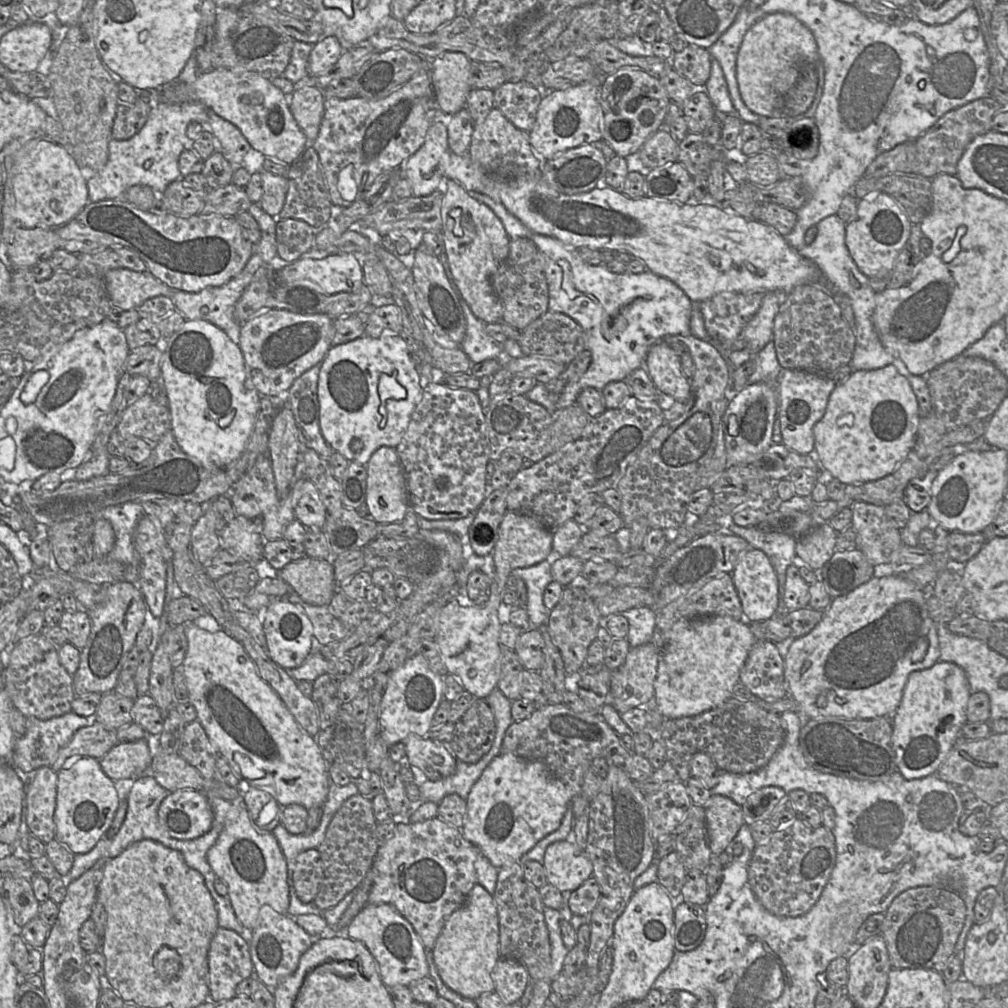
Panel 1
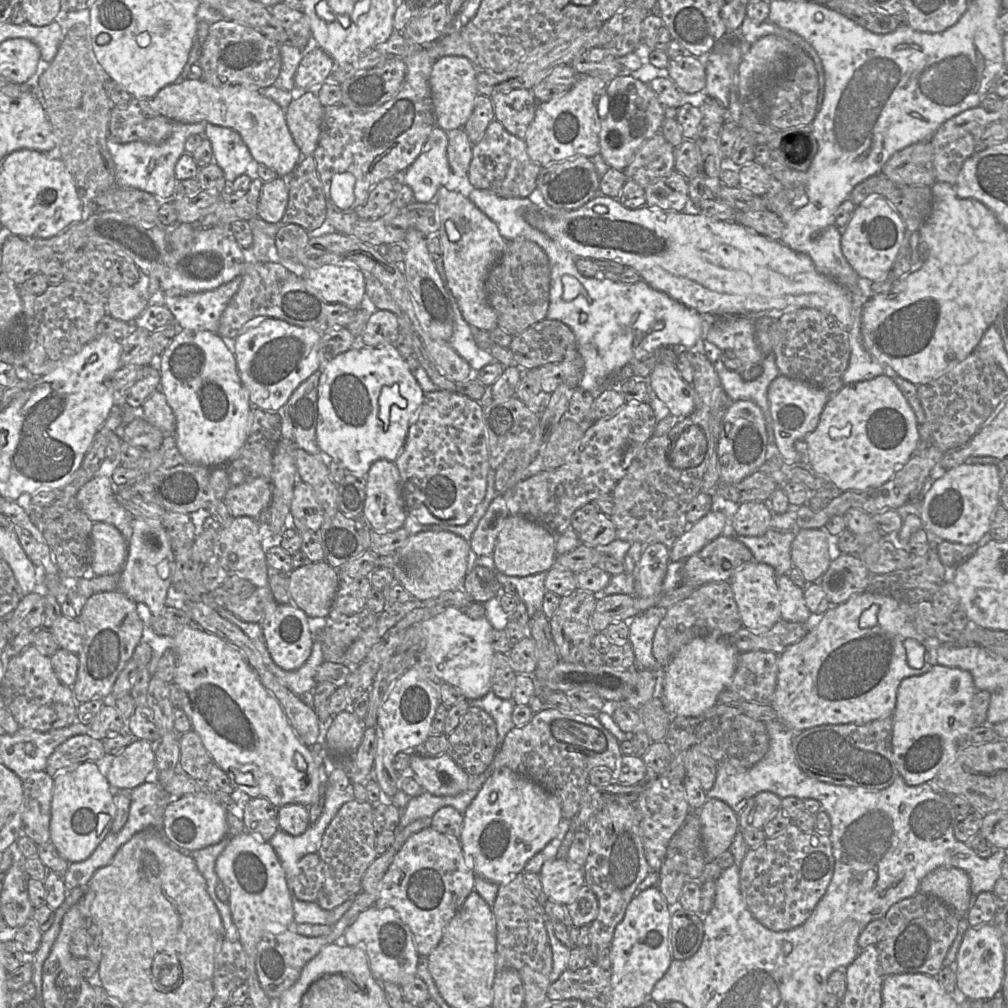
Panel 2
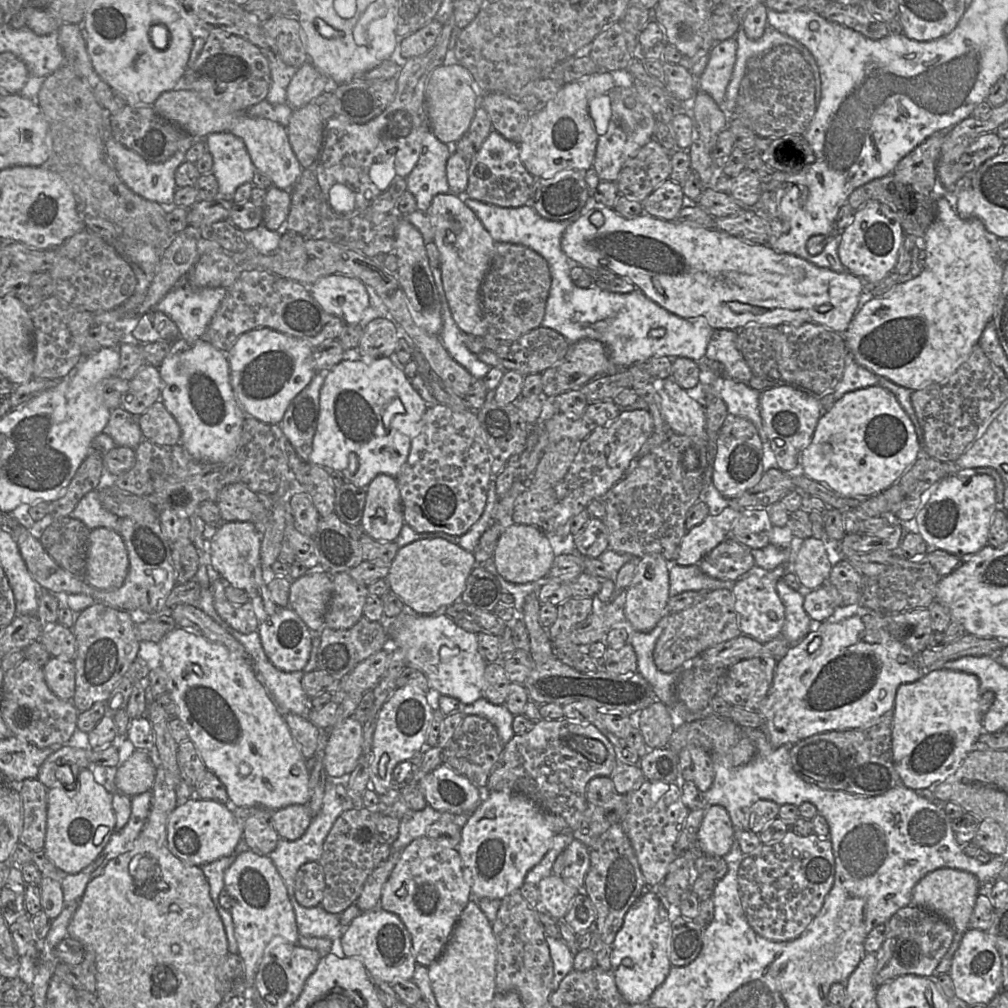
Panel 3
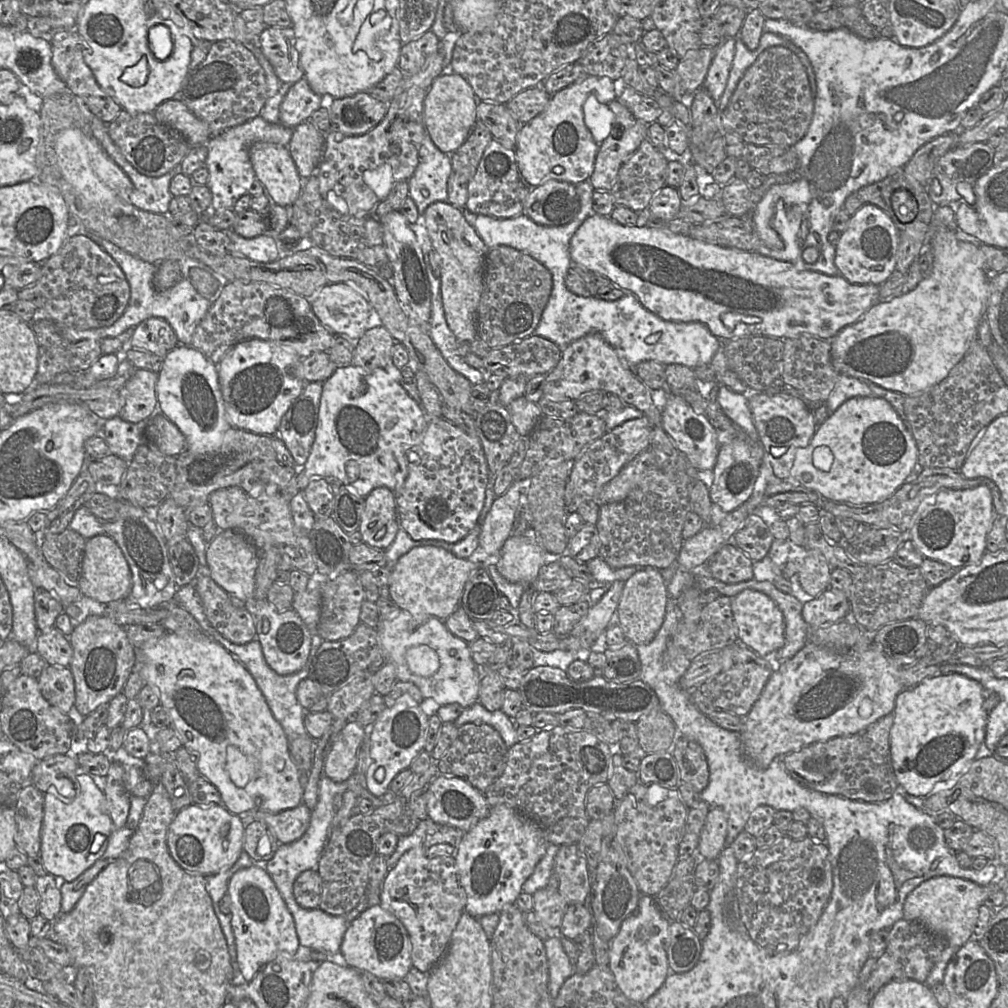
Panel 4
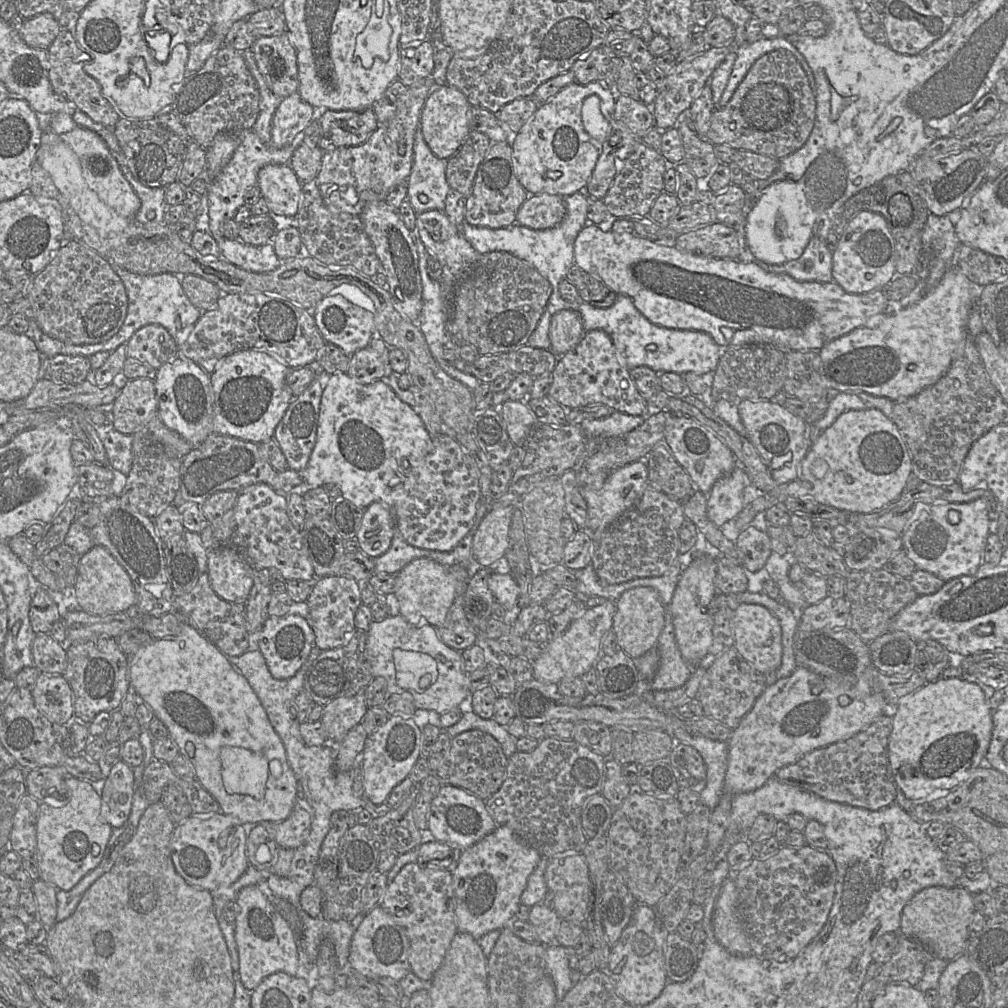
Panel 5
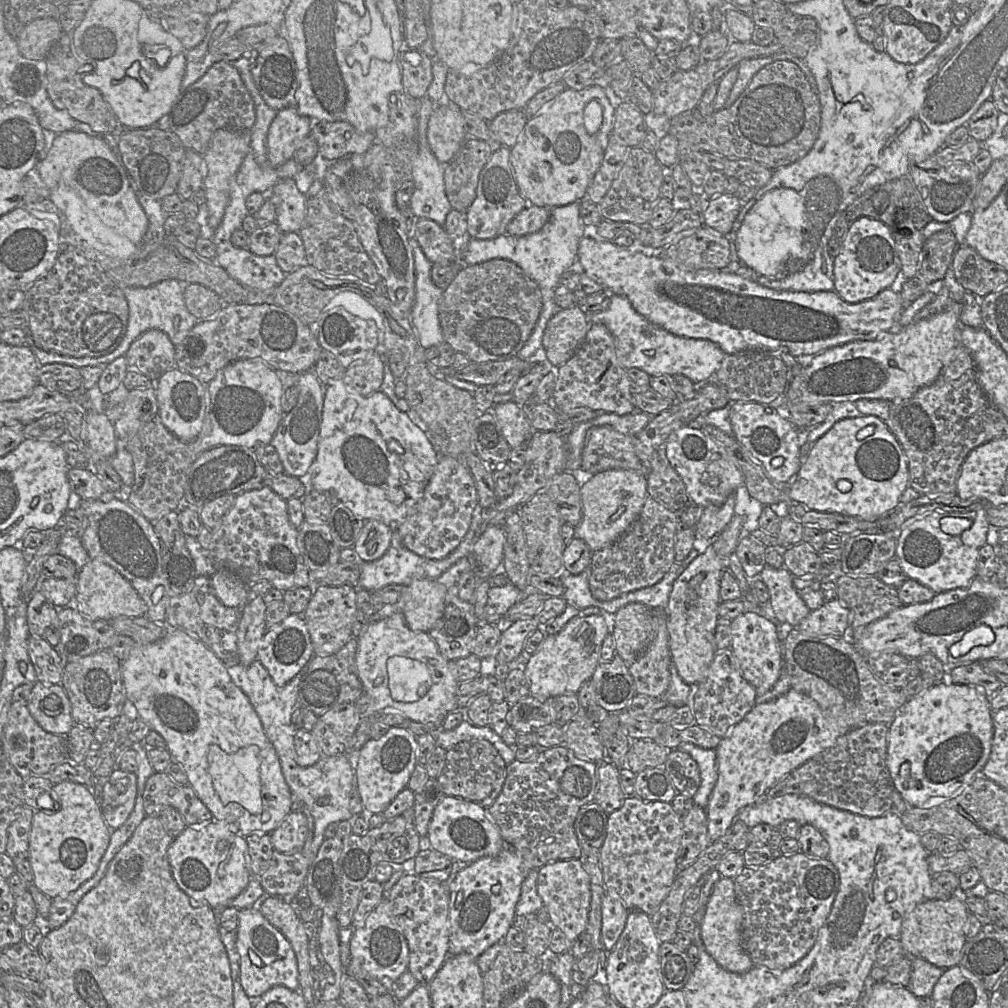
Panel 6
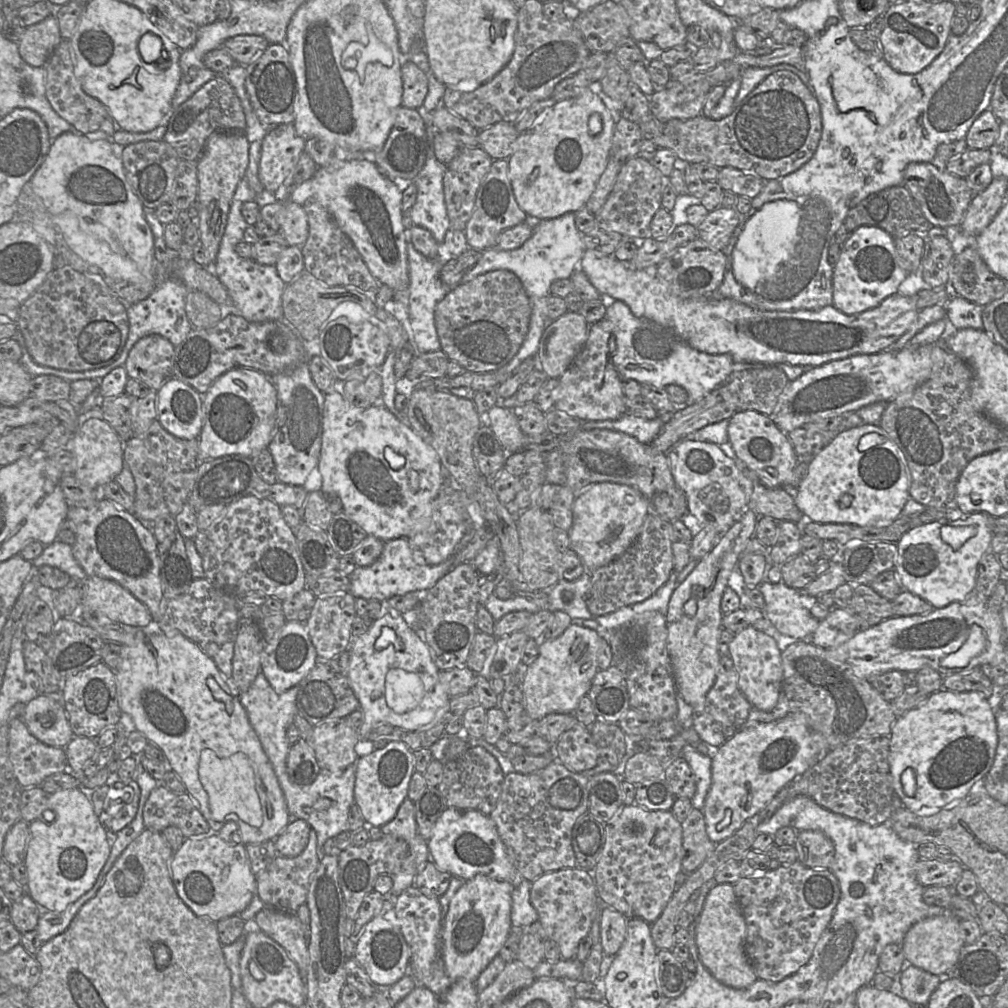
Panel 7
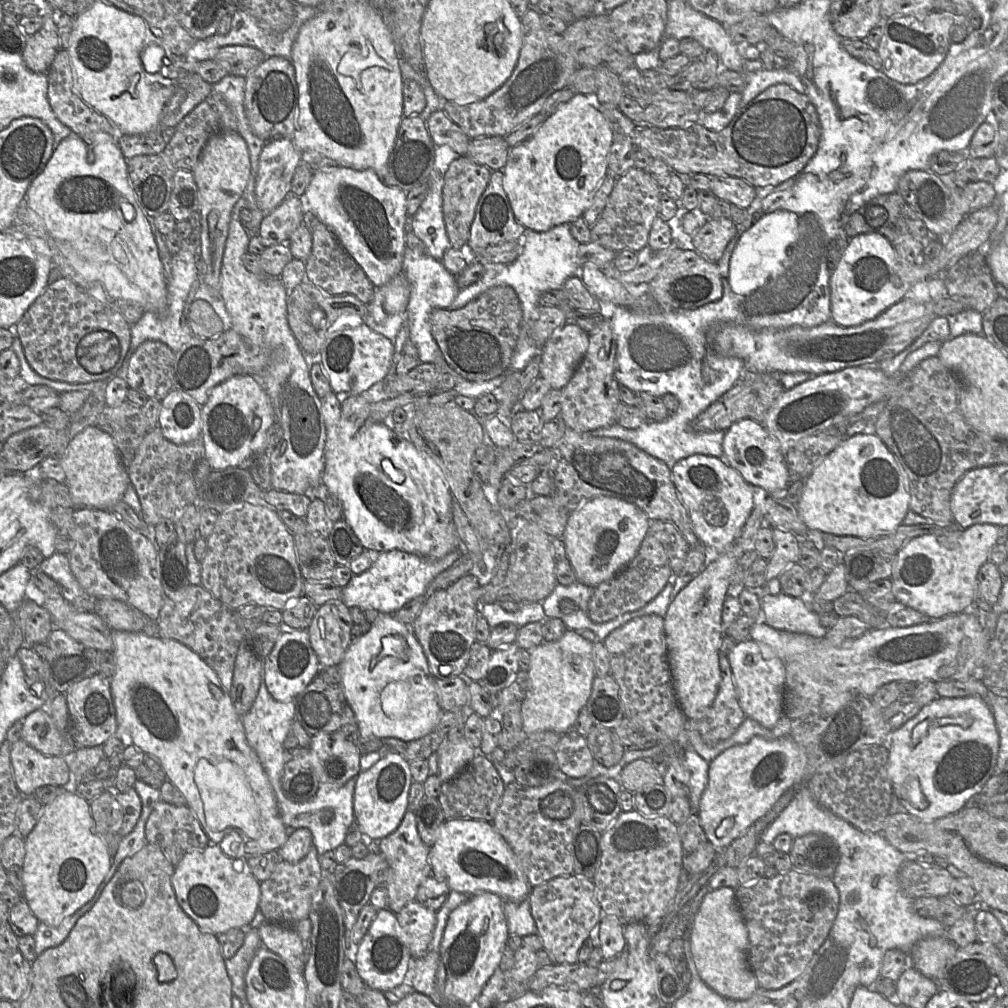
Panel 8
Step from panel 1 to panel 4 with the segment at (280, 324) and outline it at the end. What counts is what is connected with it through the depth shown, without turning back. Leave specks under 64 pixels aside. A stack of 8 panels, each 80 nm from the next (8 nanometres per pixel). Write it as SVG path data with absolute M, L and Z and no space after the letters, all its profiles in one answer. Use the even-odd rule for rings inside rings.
M250 339L230 349L217 365L226 420L231 427L275 436L282 417L305 383L292 374L301 357L274 341Z

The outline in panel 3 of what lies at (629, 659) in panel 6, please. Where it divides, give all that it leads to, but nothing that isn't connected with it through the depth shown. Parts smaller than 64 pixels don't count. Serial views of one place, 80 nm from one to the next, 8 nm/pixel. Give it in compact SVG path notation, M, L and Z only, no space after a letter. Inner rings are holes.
M648 554L638 560L630 584L623 591L625 623L631 631L650 632L664 616L669 599L668 570L670 563L660 554Z

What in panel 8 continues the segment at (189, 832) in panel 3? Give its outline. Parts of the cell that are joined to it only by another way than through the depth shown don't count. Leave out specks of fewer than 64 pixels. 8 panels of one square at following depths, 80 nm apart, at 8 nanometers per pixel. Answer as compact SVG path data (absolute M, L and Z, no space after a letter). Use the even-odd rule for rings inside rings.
M209 843L203 849L184 853L174 868L172 885L176 899L183 911L204 932L219 935L232 928L248 928L259 911L260 883L254 877L245 857L232 859L221 850L220 845Z

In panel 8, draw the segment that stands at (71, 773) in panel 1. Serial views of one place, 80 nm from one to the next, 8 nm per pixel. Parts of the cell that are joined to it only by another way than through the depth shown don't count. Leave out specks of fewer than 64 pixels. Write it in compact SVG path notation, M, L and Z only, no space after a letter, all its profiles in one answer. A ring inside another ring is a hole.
M65 791L44 807L37 824L25 839L23 898L39 922L56 927L93 898L111 863L107 846L97 832L90 804L75 792Z

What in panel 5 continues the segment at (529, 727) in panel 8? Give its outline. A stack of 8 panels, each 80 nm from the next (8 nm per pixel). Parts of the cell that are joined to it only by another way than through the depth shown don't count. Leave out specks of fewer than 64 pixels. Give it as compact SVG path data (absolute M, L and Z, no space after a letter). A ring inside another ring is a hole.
M605 599L601 604L587 608L562 634L552 636L532 663L533 677L543 682L557 684L565 678L582 677L601 655L601 640L606 632L612 629L615 610L616 602Z

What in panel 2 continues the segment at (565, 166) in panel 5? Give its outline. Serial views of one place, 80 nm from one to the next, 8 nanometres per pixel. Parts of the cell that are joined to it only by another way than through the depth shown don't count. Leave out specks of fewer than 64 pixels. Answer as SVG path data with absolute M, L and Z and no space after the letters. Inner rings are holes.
M583 75L562 95L538 103L524 139L530 159L545 167L572 157L585 156L592 159L599 153L601 119L597 112L597 102L599 96L605 92L608 82L609 79L599 76Z

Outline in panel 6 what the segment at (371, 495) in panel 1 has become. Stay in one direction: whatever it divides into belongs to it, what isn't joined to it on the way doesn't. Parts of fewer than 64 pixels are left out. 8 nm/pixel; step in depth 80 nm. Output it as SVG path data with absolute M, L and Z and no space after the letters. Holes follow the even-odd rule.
M366 520L354 549L362 562L371 562L384 555L390 545L392 528L379 520Z

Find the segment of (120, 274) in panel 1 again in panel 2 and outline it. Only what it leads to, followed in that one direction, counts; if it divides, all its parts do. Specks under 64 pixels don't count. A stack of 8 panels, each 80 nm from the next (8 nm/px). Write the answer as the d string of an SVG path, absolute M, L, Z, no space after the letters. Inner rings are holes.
M115 286L107 295L107 309L115 319L133 322L150 304L135 286Z

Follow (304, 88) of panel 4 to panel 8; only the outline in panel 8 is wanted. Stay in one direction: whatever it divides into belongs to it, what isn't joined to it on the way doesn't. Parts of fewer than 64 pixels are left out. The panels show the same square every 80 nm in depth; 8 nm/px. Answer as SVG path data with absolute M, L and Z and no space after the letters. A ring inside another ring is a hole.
M280 138L266 142L262 148L255 185L256 202L264 215L272 212L287 197L290 197L291 180L295 169L301 163L299 151L292 139Z

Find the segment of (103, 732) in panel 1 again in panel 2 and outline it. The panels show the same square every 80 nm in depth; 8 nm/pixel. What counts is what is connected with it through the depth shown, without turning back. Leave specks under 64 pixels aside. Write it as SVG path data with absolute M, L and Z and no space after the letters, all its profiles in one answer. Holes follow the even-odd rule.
M78 734L70 737L55 748L47 760L45 771L55 777L57 771L72 771L78 764L96 762L105 755L103 740L93 738L89 734Z

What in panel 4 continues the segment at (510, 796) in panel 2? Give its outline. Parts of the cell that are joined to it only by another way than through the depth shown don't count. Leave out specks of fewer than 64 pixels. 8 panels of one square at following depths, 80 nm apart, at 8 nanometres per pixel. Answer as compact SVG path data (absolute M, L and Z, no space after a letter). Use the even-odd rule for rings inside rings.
M504 804L490 807L488 815L463 835L457 849L457 873L466 893L464 911L480 919L515 903L522 885L533 873L548 845L542 830L534 822Z

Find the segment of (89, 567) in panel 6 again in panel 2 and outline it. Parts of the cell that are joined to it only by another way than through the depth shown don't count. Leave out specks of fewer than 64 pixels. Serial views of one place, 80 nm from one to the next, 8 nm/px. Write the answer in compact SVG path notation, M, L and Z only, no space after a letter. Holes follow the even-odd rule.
M93 523L90 573L94 576L120 574L128 555L127 542L111 524Z

